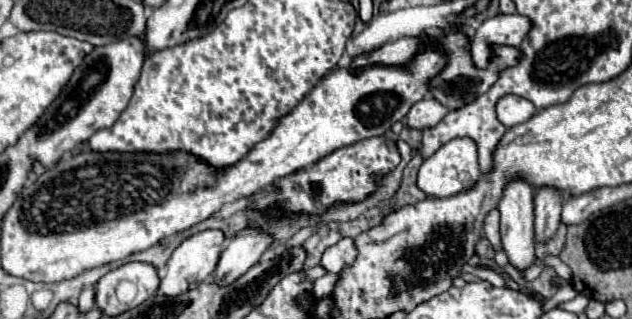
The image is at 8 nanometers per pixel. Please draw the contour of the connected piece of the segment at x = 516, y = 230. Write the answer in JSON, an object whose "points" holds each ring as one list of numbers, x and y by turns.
{"points":[[510,182,510,186,504,190,502,202,498,206,500,210,500,236,502,236,502,248,510,260,510,264,524,272,532,264,536,264,534,254,534,190,526,186,526,182]]}

